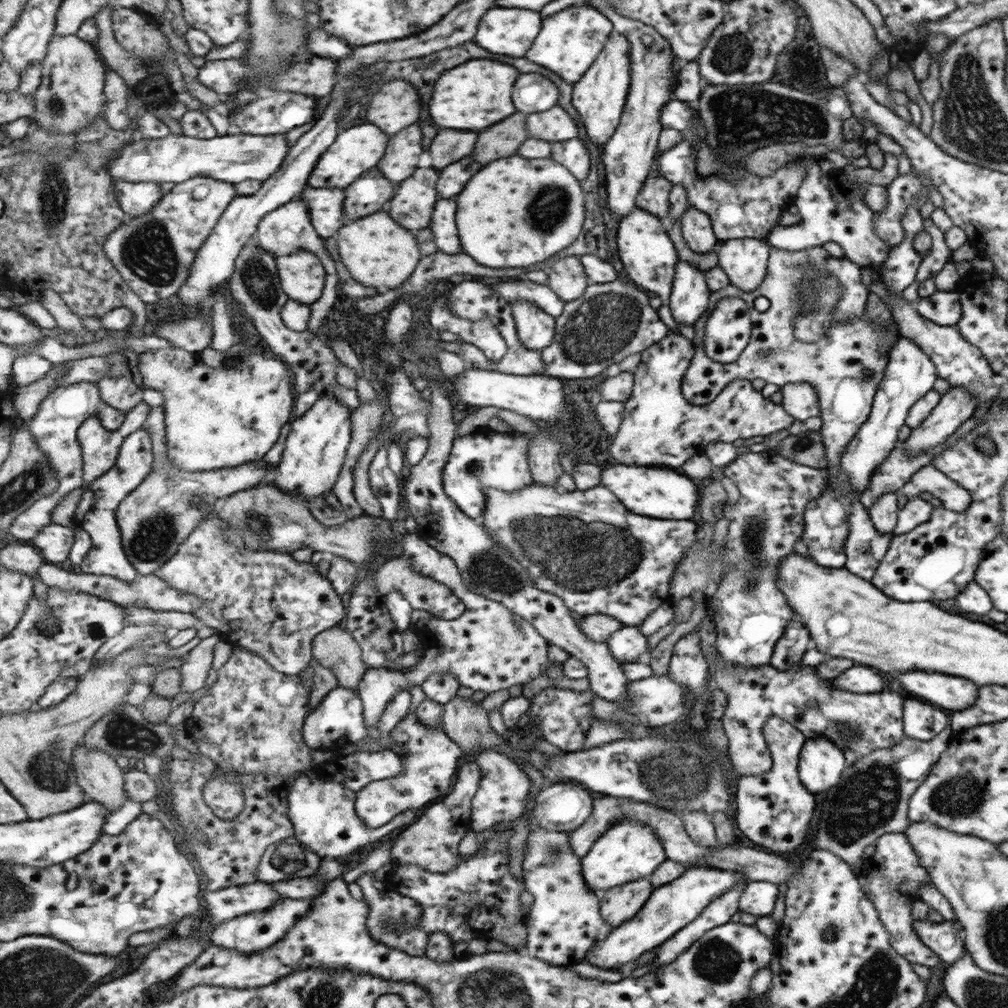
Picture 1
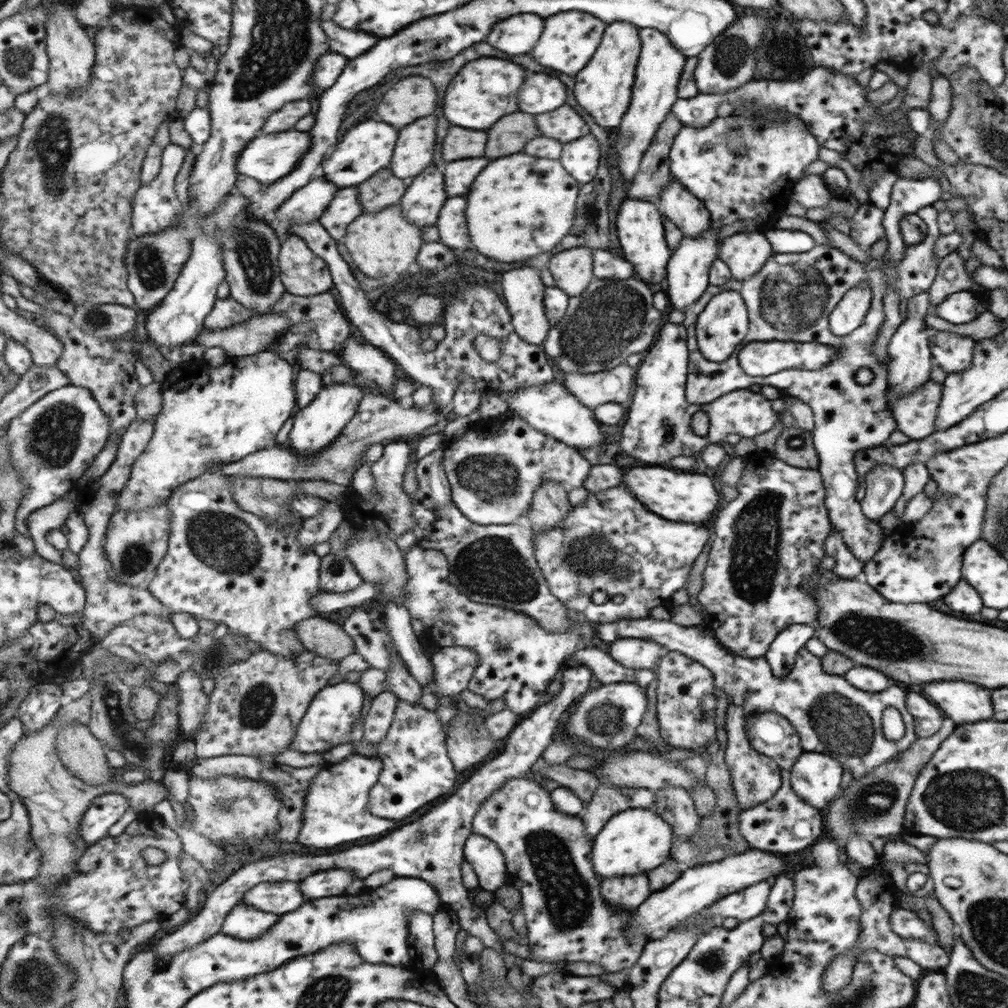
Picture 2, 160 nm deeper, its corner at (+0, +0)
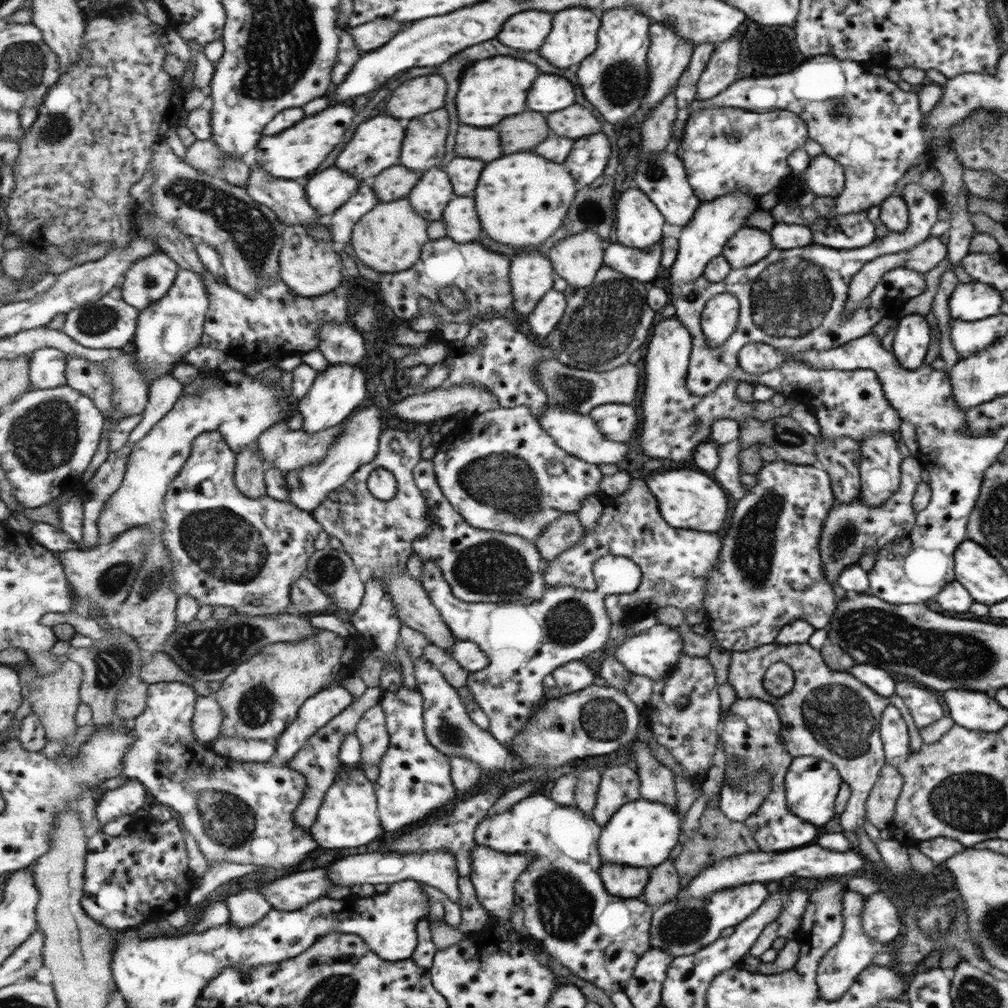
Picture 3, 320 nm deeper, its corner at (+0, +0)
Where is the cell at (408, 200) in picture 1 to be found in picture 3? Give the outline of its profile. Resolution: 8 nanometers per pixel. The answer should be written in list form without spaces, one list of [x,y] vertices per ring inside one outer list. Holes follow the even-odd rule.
[[[433,168],[423,172],[422,179],[417,183],[411,194],[407,196],[413,205],[413,208],[422,216],[427,216],[428,221],[444,220],[444,212],[446,211],[449,202],[453,200],[453,186],[449,180],[449,174],[445,170]]]

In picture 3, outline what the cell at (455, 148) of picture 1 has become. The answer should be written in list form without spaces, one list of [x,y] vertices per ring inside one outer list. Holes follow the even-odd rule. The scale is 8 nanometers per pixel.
[[[461,126],[457,136],[457,154],[481,160],[485,158],[487,162],[493,162],[503,156],[501,136],[497,130]]]

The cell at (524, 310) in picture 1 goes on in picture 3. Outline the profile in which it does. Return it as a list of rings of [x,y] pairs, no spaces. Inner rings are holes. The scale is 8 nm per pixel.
[[[523,252],[512,260],[511,282],[513,285],[514,308],[516,312],[529,320],[539,300],[551,290],[553,265],[549,257]]]

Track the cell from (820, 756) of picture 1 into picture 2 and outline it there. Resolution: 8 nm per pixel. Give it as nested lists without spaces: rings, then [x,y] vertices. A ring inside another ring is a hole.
[[[805,752],[799,755],[799,764],[795,764],[795,772],[790,772],[791,784],[795,784],[795,792],[807,800],[813,809],[827,813],[831,801],[843,792],[843,769],[829,754],[821,752]]]

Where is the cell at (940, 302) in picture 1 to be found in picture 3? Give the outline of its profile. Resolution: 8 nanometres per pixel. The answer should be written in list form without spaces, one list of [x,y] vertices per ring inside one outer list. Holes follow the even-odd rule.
[[[979,281],[957,282],[948,298],[948,311],[950,318],[955,320],[982,320],[998,315],[1002,301],[1001,293],[988,284]]]

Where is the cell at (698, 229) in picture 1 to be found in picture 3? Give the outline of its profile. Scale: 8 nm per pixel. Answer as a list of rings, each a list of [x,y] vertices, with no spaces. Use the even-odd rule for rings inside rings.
[[[672,148],[647,153],[644,159],[636,162],[632,180],[632,185],[646,193],[646,196],[650,197],[658,207],[659,212],[666,217],[667,224],[685,227],[701,204],[690,187],[685,165]]]

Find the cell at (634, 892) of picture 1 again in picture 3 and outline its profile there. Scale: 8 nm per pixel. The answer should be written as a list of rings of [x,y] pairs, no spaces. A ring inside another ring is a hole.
[[[602,864],[601,880],[611,896],[637,899],[641,898],[641,892],[645,892],[643,886],[647,884],[647,872],[645,868]]]

